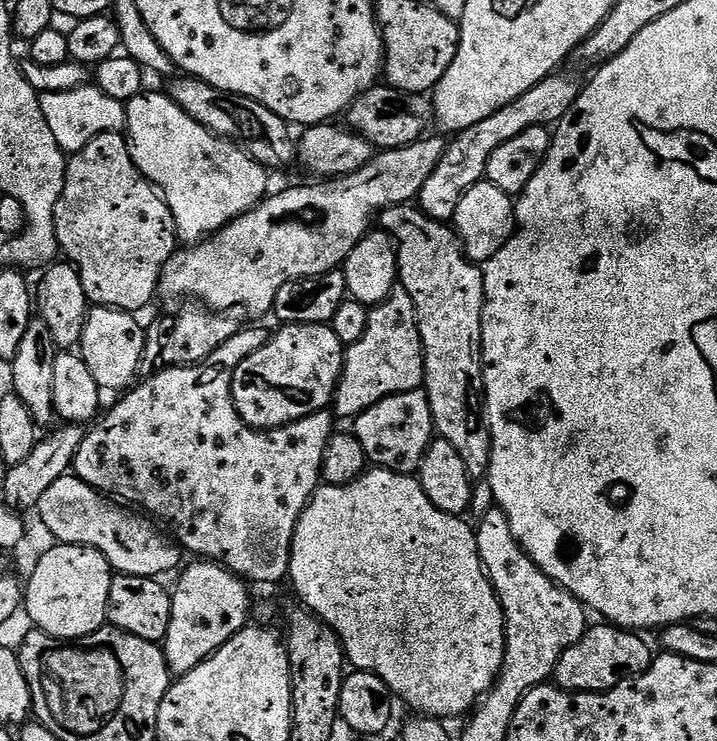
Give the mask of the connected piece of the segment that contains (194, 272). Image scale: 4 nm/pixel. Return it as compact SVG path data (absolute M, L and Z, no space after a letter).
M425 135L405 148L377 151L369 164L349 176L332 178L327 182L312 182L316 184L308 184L305 188L288 188L277 196L269 195L207 240L175 251L164 264L159 295L184 296L180 298L191 298L213 310L245 308L252 316L271 313L274 298L283 284L337 271L356 243L368 235L380 211L390 206L413 203L419 197L426 178L430 178L434 166L438 166L446 147L443 135L432 135Z

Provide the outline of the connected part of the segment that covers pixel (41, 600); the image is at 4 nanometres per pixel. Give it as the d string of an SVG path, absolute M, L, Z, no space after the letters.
M57 543L36 564L32 577L26 580L24 590L23 611L33 620L35 627L47 636L69 642L94 634L109 623L108 603L110 602L110 586L114 575L108 560L96 548L87 548L84 544Z

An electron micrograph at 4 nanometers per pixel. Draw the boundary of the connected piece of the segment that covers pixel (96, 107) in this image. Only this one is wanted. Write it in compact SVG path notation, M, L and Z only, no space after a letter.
M95 86L61 92L42 92L40 105L42 114L46 117L46 126L50 126L50 131L58 141L58 146L66 154L80 152L86 146L90 146L90 142L94 142L98 134L123 133L128 122L128 109L125 101L110 98L110 94L102 94L102 90Z

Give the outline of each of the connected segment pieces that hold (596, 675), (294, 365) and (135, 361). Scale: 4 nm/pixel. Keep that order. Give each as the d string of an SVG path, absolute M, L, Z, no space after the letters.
M593 623L584 636L578 638L574 646L567 648L562 658L558 658L555 683L570 692L608 692L611 688L617 688L623 680L631 680L633 676L648 669L650 655L640 636L643 635L617 628L615 624Z
M285 324L268 341L261 343L232 372L232 401L245 425L257 430L285 428L333 403L344 369L346 346L327 324Z
M93 307L89 311L78 345L78 355L84 359L86 366L90 366L90 374L94 374L94 382L98 382L101 390L124 390L137 379L140 364L144 361L146 328L136 319L133 313L116 308Z

